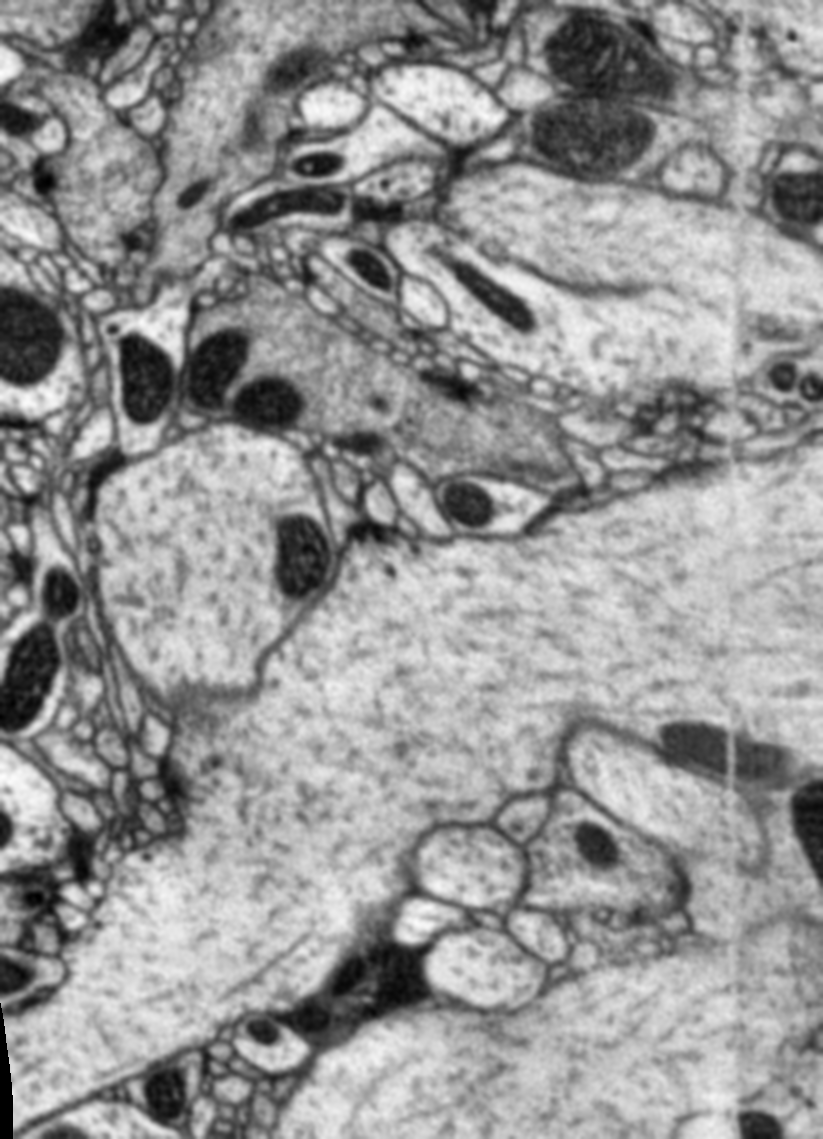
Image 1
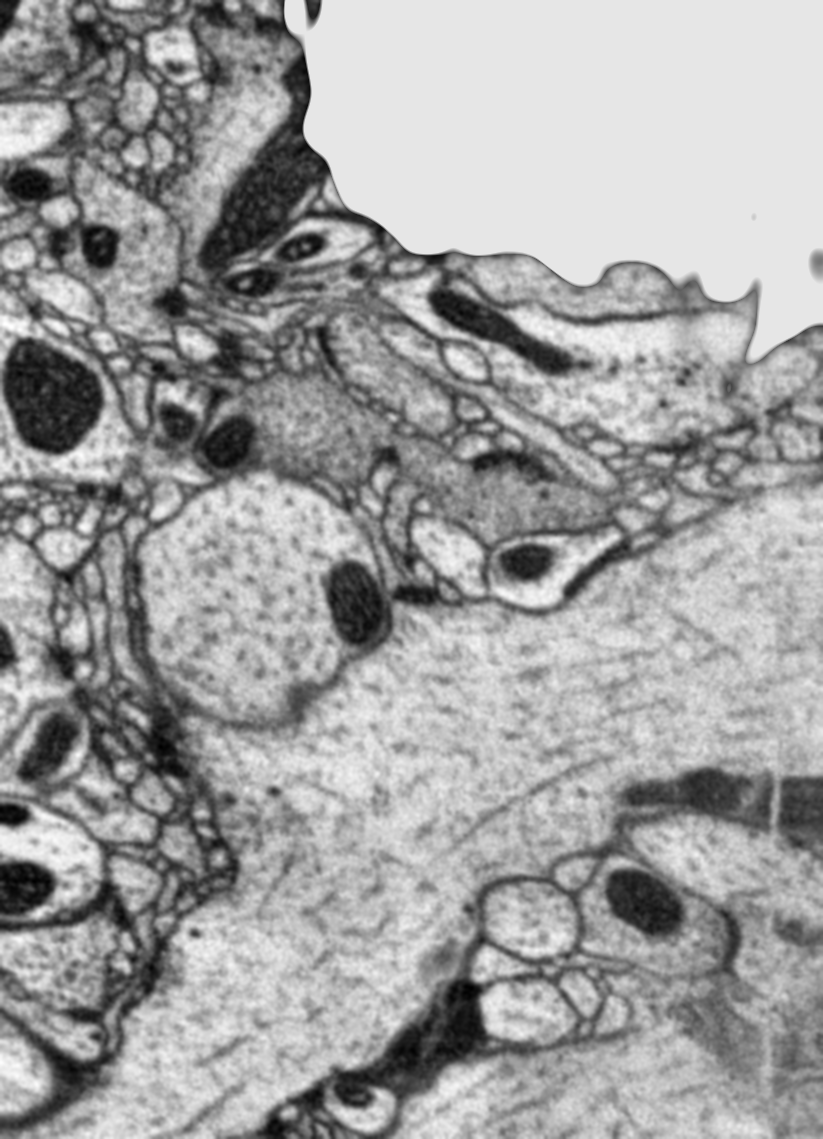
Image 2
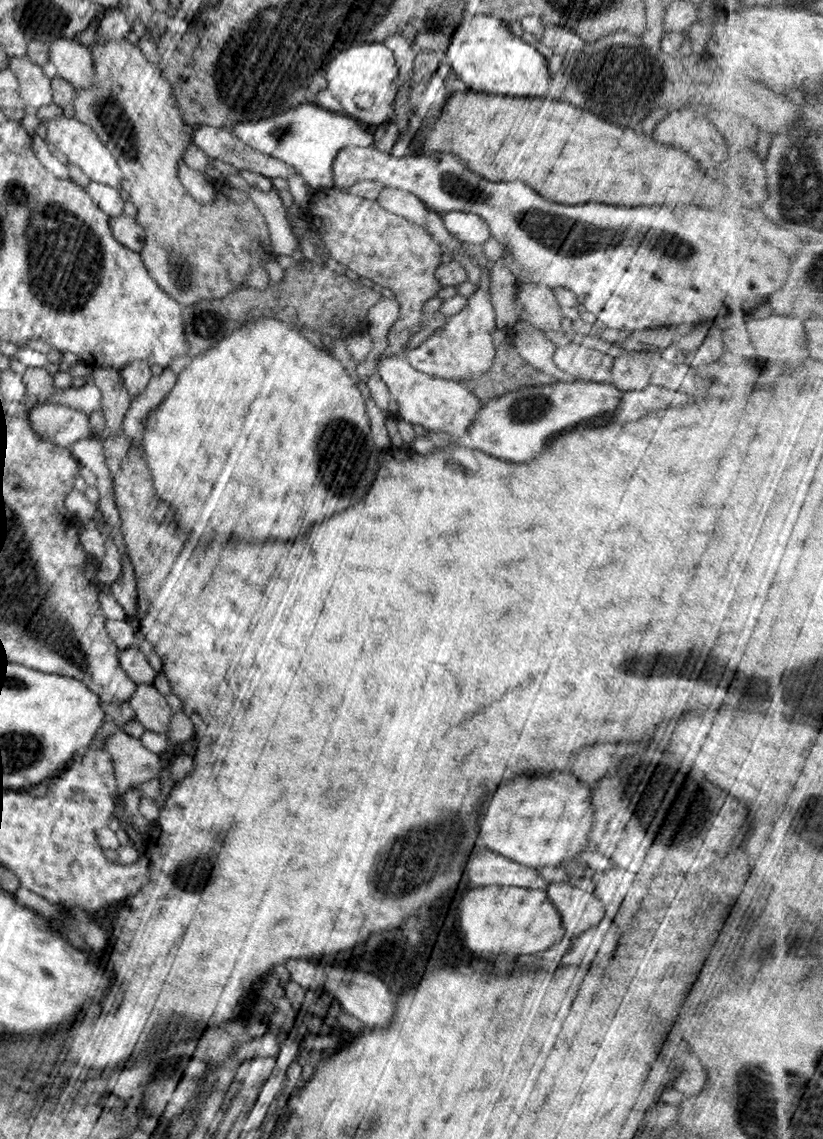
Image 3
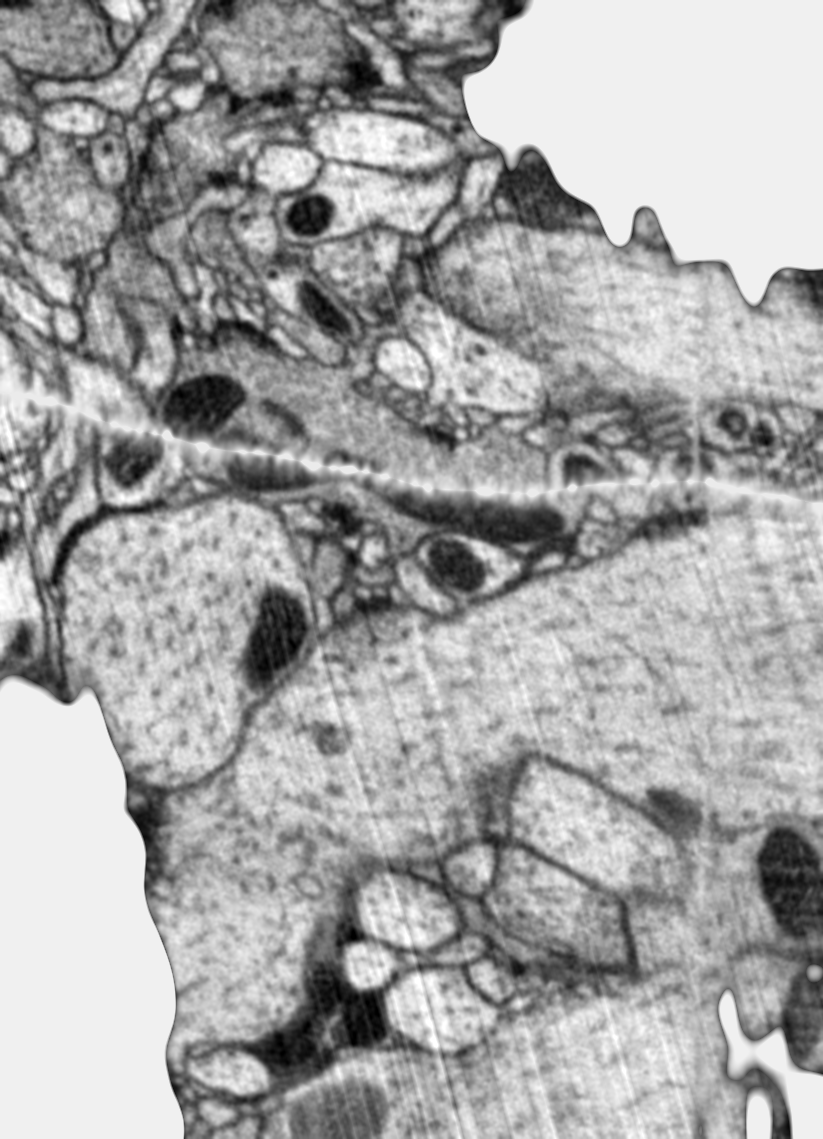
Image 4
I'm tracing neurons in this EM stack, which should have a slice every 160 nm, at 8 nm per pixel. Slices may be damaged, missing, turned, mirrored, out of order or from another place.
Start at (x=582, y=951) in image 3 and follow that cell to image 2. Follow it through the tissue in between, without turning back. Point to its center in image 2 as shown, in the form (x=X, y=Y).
(x=613, y=1018)

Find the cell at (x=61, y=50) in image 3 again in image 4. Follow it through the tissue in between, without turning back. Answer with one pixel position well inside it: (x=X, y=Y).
(x=15, y=134)

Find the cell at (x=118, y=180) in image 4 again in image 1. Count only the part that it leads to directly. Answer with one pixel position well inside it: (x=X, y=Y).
(x=149, y=118)

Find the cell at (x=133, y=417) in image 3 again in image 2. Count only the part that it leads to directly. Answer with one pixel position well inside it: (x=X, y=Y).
(x=167, y=499)

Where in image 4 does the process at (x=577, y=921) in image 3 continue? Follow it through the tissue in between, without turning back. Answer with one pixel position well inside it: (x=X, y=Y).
(x=493, y=980)

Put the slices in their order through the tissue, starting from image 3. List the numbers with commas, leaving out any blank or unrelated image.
3, 2, 1, 4

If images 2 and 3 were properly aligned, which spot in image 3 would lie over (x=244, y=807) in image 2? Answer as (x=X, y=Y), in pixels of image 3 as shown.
(x=212, y=685)

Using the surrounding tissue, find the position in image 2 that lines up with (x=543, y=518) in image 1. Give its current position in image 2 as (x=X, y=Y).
(x=583, y=572)

